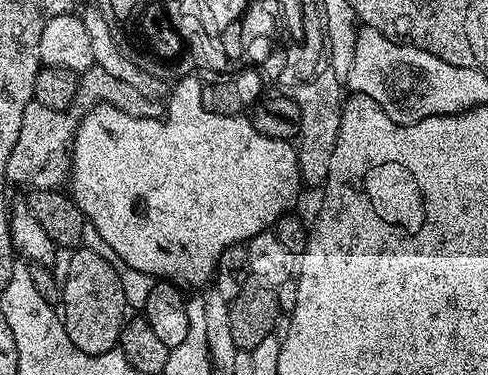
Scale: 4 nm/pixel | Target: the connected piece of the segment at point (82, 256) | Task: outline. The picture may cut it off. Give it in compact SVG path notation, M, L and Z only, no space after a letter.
M84 248L72 251L65 282L60 287L59 310L65 323L65 334L71 344L84 354L106 354L121 341L121 329L127 321L123 284L115 276L115 268L103 256Z

